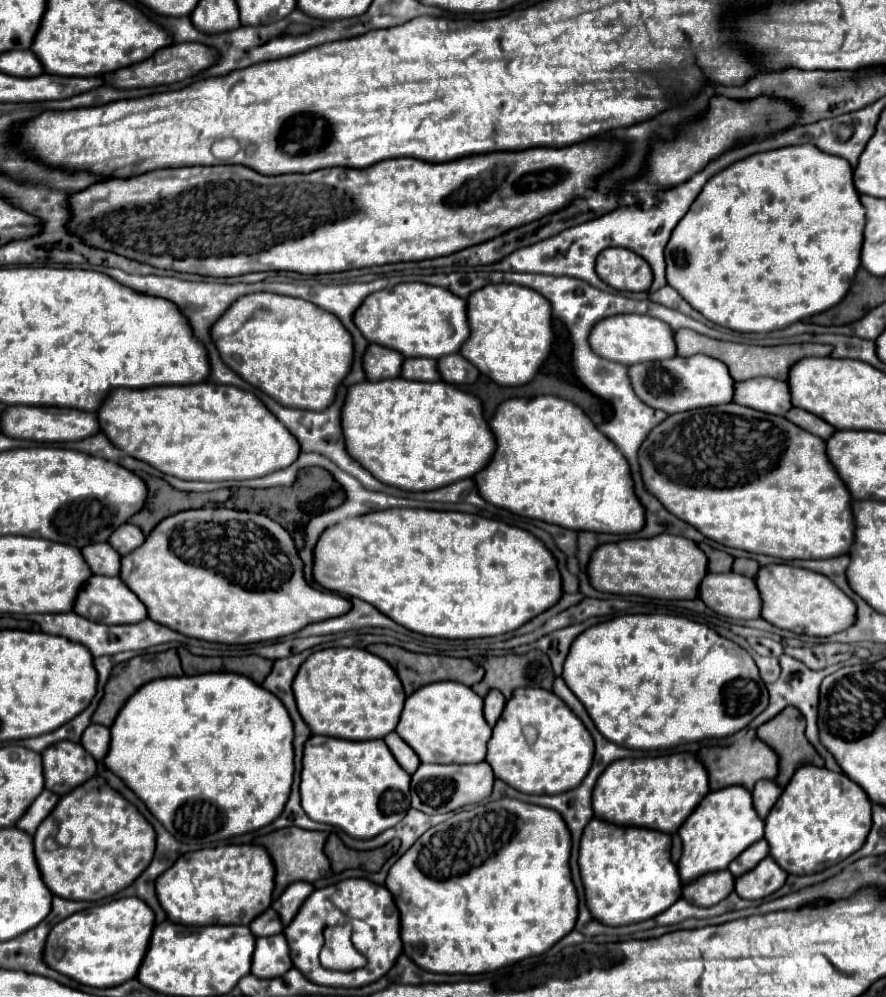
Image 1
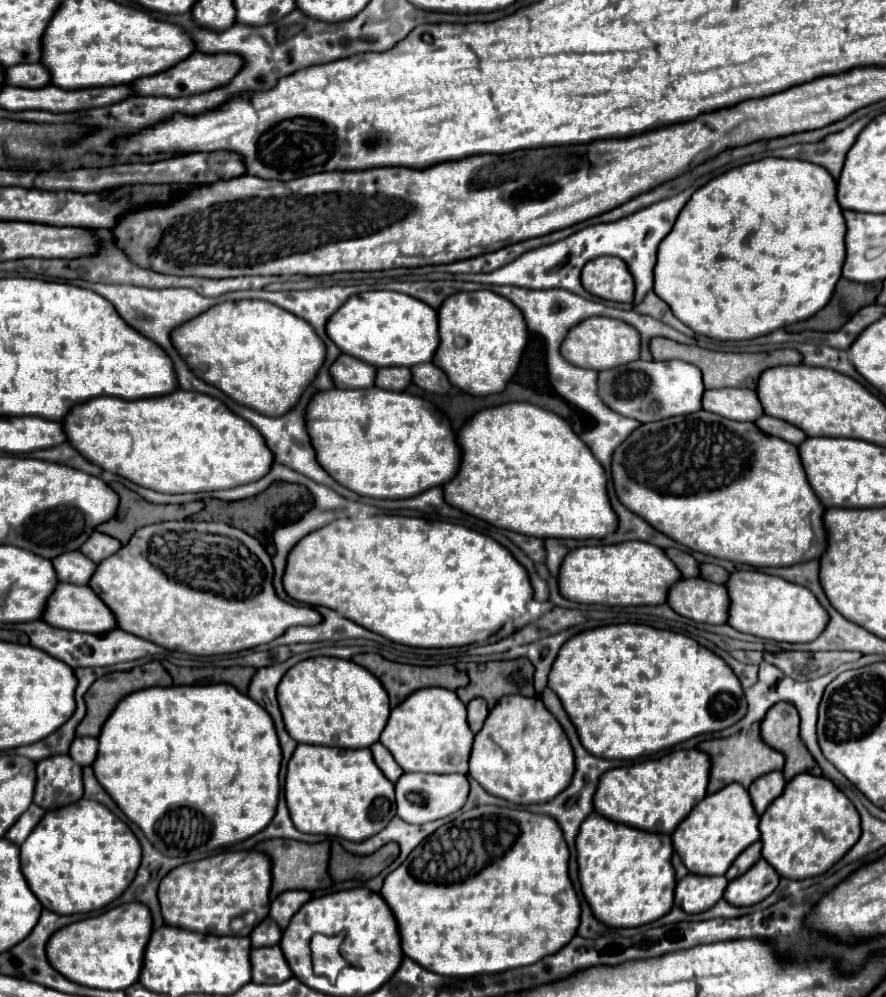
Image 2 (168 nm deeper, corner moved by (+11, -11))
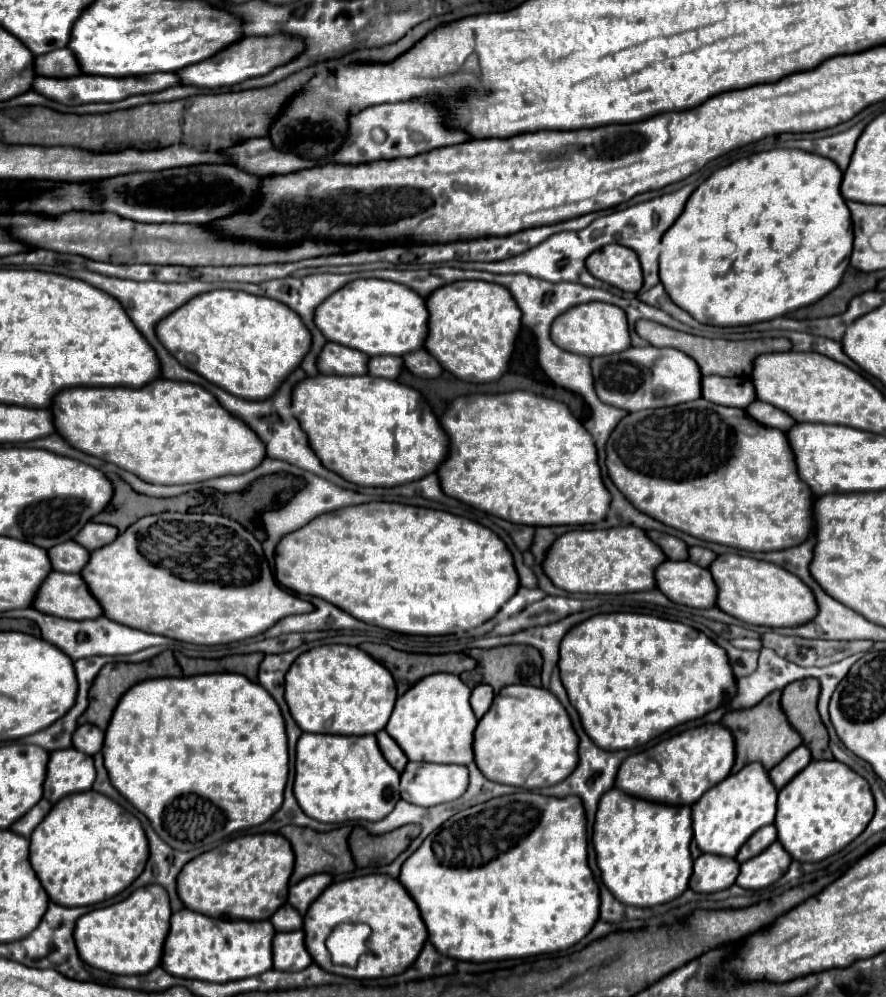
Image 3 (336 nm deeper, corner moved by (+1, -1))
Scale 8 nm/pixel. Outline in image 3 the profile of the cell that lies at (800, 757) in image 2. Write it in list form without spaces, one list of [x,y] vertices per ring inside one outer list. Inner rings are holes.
[[[798,680],[782,690],[780,704],[790,726],[802,736],[806,748],[812,754],[812,760],[832,760],[832,752],[828,748],[828,732],[816,710],[818,694],[818,680]]]

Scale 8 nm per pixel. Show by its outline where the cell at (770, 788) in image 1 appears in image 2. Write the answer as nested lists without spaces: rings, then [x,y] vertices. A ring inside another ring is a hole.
[[[776,770],[776,772],[770,772],[770,774],[764,774],[760,776],[758,780],[754,780],[748,788],[750,796],[752,796],[752,802],[754,802],[754,808],[758,814],[762,814],[772,800],[776,800],[782,790],[786,786],[786,780],[784,780],[784,774],[782,770]]]

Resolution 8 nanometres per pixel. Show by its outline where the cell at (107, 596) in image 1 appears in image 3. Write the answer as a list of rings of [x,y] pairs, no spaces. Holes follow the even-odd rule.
[[[52,572],[40,586],[32,606],[44,614],[54,614],[58,618],[70,620],[104,616],[100,602],[92,596],[80,574]]]

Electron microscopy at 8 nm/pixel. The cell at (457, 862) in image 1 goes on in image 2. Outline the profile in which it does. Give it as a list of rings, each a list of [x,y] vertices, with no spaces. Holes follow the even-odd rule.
[[[478,806],[422,840],[404,864],[386,876],[380,894],[398,920],[404,954],[416,964],[456,978],[498,974],[556,954],[576,936],[580,900],[568,876],[568,858],[564,832],[550,816],[502,806]]]

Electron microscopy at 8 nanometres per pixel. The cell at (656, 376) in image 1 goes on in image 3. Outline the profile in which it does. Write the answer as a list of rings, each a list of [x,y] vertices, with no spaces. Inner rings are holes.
[[[644,346],[628,348],[620,354],[598,356],[592,358],[592,374],[600,400],[628,412],[678,406],[702,396],[702,390],[698,390],[698,382],[702,382],[702,372],[698,370],[698,364],[688,354],[682,354],[674,348]]]

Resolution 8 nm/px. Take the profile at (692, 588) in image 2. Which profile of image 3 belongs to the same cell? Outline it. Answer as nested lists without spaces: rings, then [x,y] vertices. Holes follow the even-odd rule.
[[[668,560],[658,566],[656,584],[670,600],[690,608],[714,608],[718,600],[718,588],[710,570],[690,560]]]

